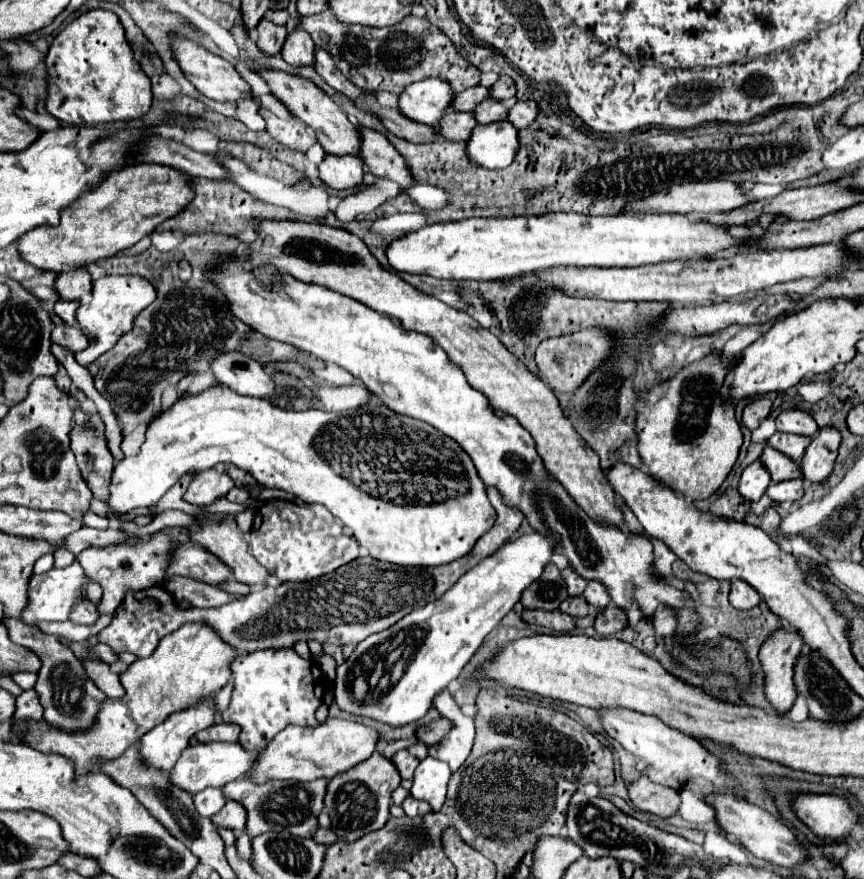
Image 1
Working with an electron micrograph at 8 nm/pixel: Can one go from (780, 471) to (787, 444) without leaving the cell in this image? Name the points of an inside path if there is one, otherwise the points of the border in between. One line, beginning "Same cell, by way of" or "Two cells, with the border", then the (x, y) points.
Two cells, with the border (767, 445), (780, 451), (783, 455), (787, 455), (793, 461), (800, 462)

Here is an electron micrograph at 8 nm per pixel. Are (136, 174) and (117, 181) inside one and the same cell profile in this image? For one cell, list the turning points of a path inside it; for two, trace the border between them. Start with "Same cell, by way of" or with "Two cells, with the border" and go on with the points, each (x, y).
Same cell, by way of (128, 177)

